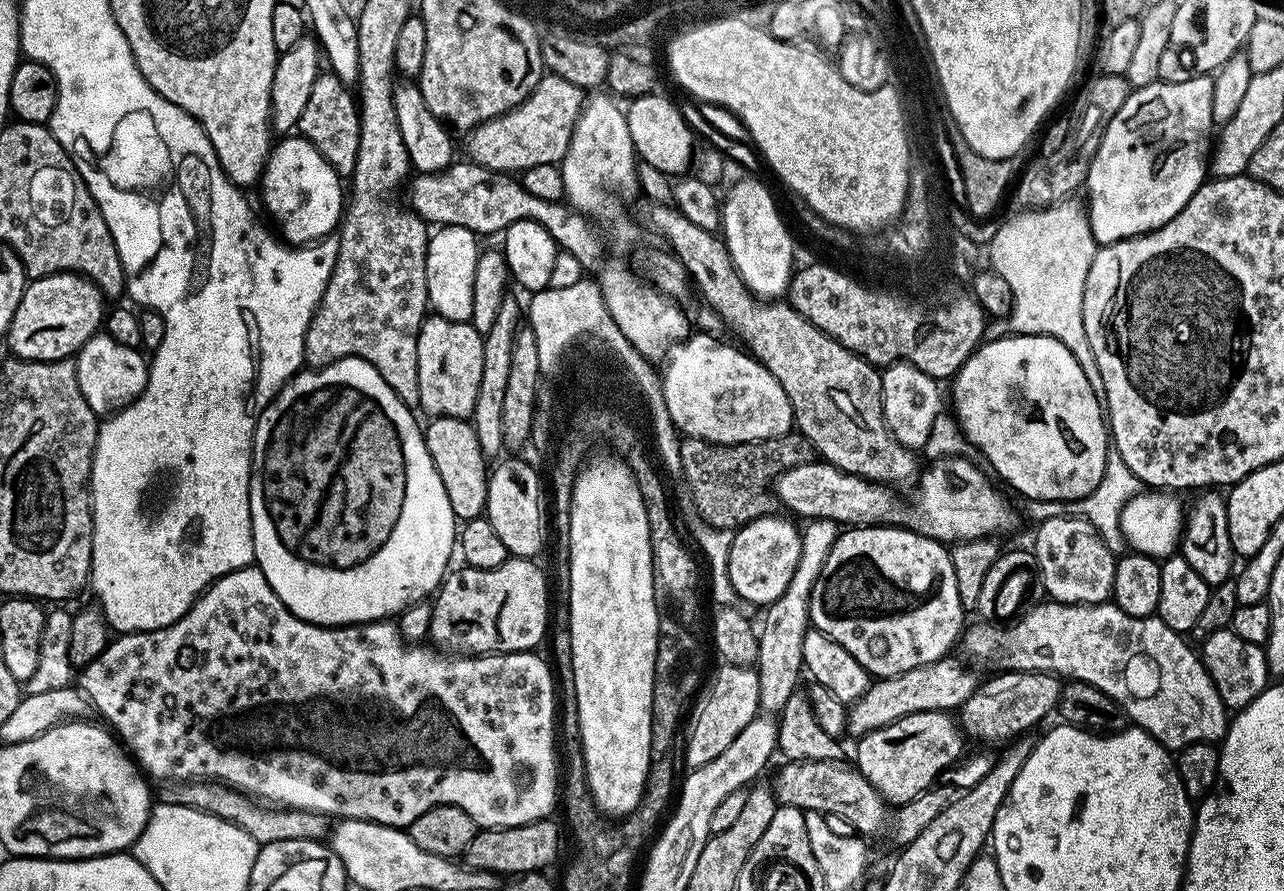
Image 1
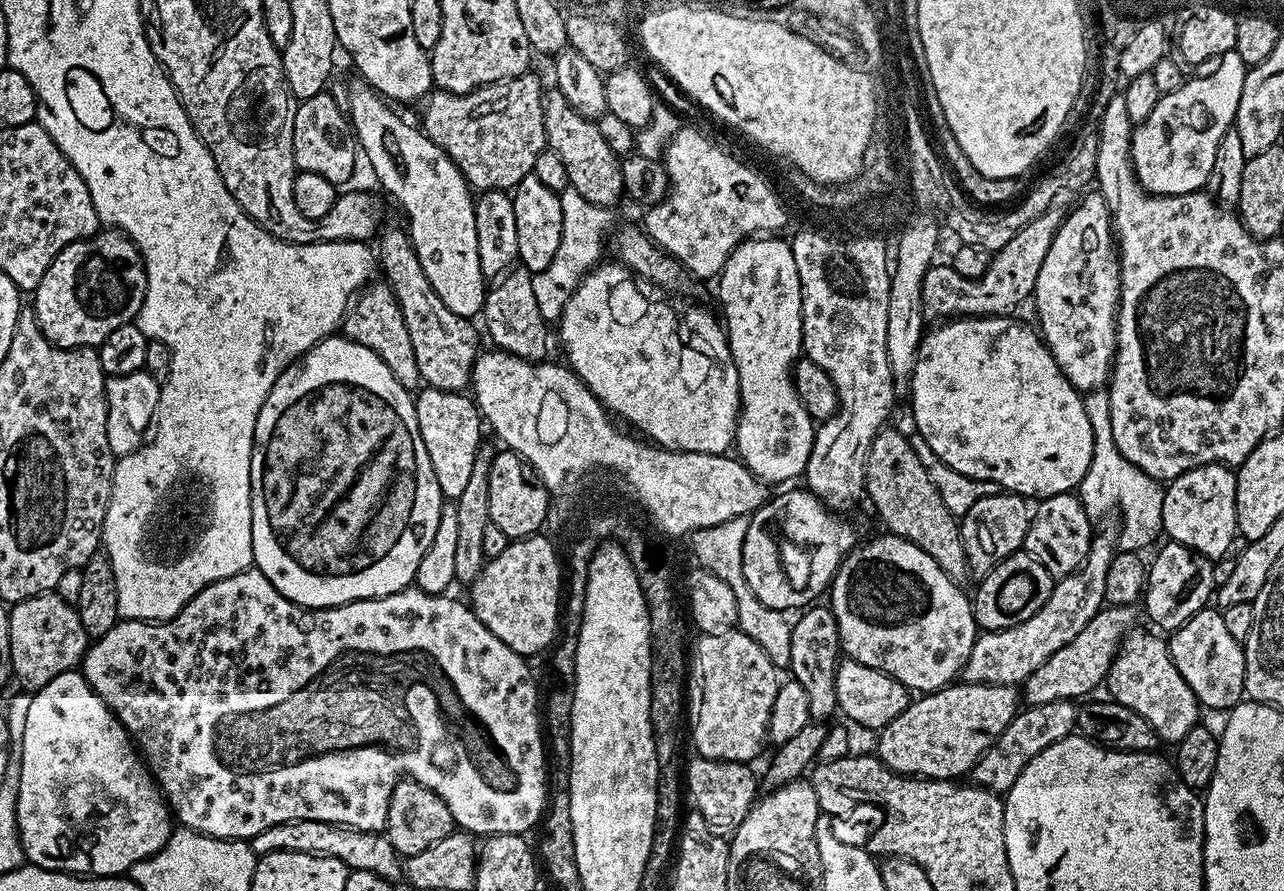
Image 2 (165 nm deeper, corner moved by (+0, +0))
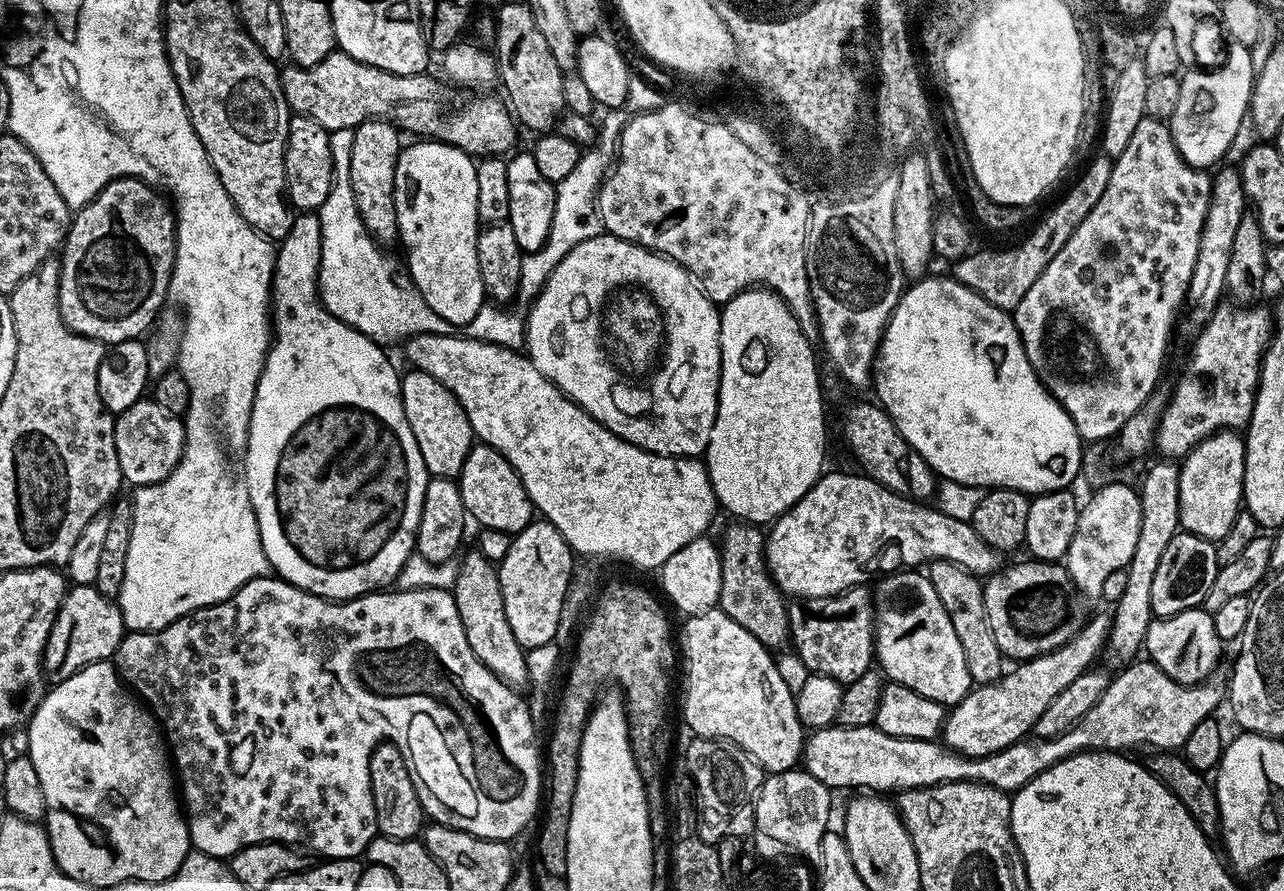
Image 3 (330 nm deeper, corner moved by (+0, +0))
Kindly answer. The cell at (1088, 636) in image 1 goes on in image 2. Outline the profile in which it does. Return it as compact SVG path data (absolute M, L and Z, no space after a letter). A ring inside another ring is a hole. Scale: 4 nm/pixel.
M1129 631L1116 649L1106 681L1107 695L1122 706L1142 714L1142 718L1154 726L1161 741L1175 742L1186 738L1186 734L1197 727L1199 720L1196 719L1202 713L1202 706L1196 701L1194 690L1186 686L1186 678L1178 674L1178 666L1174 666L1167 643L1159 640L1155 631L1136 631Z

